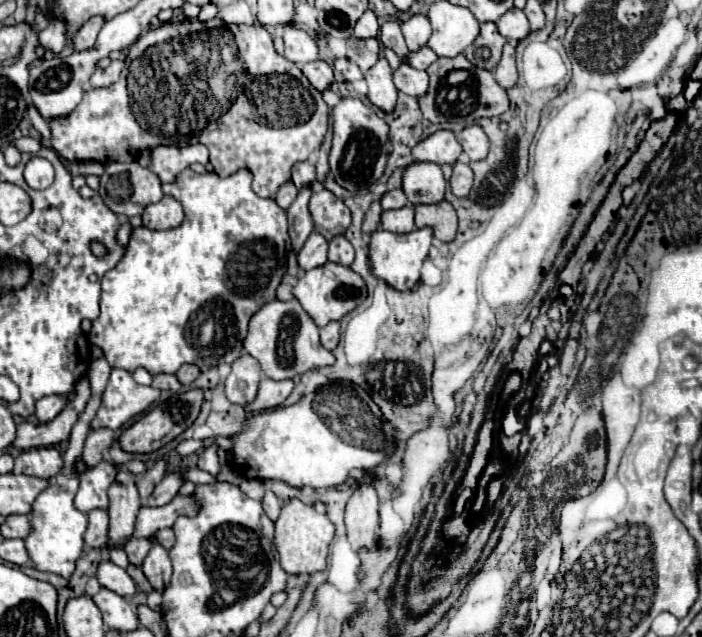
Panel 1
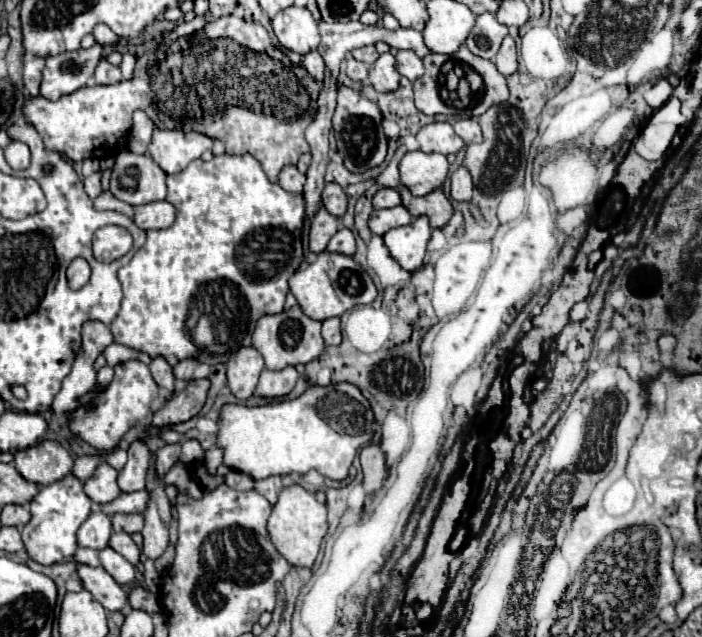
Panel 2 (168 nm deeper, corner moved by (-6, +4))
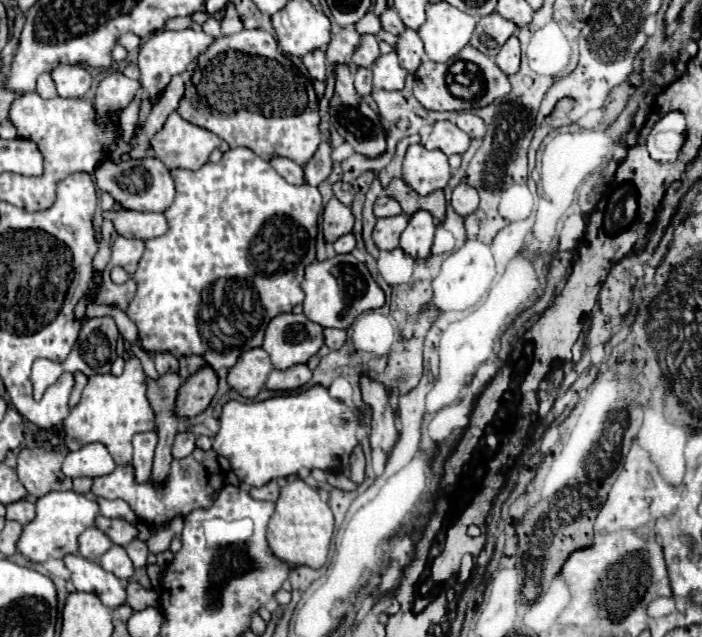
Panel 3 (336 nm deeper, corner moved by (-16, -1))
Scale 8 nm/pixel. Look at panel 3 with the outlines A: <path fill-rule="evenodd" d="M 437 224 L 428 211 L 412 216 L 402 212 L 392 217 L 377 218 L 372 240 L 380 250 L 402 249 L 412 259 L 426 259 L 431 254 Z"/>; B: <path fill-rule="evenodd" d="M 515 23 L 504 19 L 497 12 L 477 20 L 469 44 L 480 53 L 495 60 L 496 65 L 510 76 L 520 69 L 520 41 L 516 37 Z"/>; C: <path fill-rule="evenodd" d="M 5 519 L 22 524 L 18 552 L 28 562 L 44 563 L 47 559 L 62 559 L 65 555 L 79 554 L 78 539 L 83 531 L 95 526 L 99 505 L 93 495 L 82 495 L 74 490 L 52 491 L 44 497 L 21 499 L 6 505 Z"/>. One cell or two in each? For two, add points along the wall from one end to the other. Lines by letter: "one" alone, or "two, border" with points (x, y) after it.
A: two, border (410, 216), (407, 225), (399, 235), (399, 247)
B: two, border (515, 34), (512, 34), (503, 43), (495, 59)
C: two, border (35, 500), (34, 517), (23, 526)

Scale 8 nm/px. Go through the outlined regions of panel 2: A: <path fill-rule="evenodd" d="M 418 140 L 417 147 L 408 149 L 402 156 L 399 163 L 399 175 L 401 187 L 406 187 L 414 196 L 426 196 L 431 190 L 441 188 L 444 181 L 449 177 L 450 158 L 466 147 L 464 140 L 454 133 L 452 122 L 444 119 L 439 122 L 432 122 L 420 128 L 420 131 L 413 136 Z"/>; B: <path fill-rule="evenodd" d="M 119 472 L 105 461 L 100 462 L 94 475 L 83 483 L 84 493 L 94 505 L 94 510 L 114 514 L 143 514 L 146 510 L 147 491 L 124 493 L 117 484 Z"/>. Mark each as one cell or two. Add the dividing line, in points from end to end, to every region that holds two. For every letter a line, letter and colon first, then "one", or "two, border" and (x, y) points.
A: two, border (417, 146), (421, 151), (443, 153), (449, 156)
B: two, border (121, 493), (110, 501), (94, 506)

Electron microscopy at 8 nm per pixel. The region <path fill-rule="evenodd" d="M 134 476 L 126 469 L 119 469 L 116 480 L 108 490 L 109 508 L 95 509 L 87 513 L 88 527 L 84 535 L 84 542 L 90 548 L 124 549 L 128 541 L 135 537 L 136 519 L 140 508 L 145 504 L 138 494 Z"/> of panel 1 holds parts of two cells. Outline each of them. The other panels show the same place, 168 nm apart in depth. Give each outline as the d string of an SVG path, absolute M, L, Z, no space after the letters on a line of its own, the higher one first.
M119 469L116 480L108 490L109 530L104 550L124 549L135 537L136 519L145 504L138 494L134 476L126 469Z
M95 509L87 513L88 527L84 542L90 548L104 549L108 541L109 515L107 509Z

